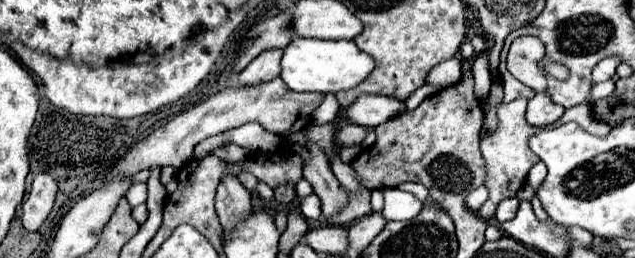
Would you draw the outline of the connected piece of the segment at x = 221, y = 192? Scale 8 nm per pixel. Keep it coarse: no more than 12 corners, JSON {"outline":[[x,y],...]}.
{"outline":[[227,173],[217,187],[223,229],[251,211],[251,193]]}

